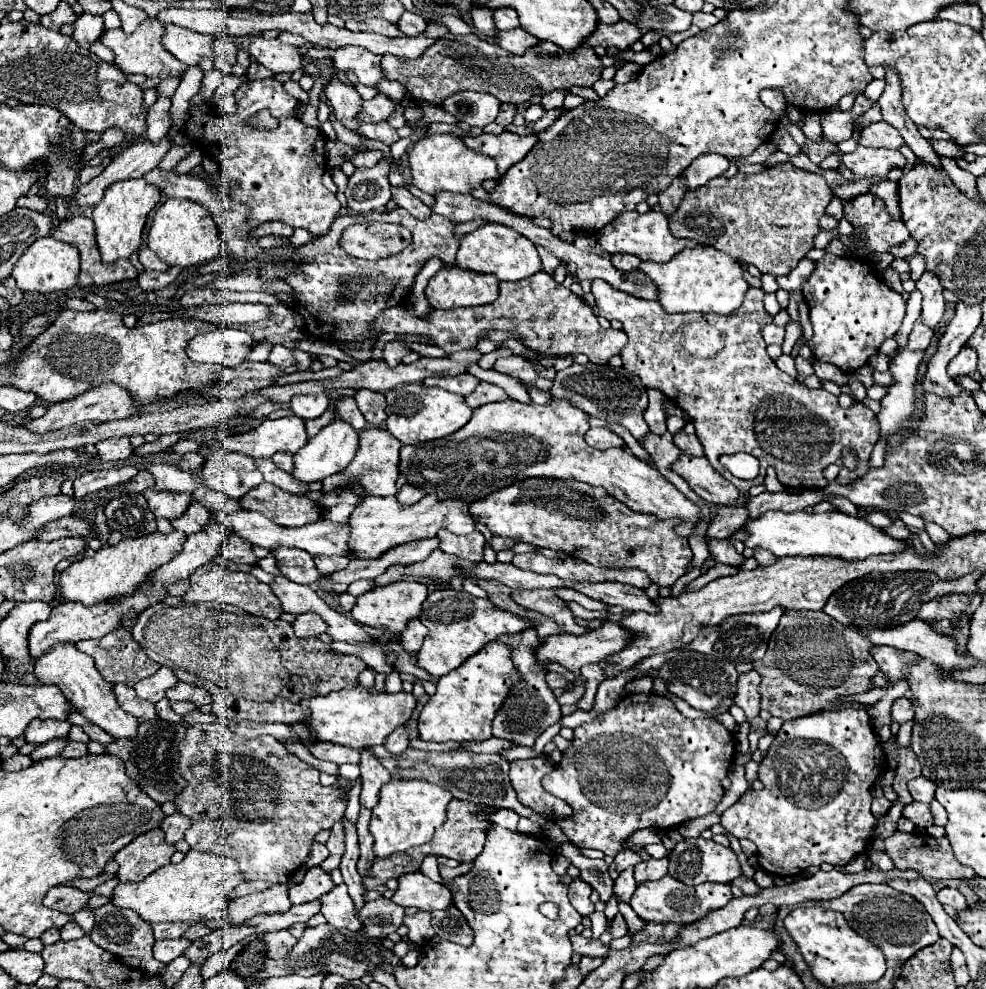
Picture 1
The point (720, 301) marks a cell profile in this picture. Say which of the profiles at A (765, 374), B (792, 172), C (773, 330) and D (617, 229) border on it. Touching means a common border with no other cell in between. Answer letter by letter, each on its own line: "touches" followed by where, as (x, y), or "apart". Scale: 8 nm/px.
A: touches (703, 312)
B: touches (719, 250)
C: apart
D: touches (672, 258)

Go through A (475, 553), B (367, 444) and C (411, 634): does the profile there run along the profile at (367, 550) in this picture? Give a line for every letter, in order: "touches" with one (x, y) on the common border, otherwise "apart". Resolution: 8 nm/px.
A: touches (453, 532)
B: touches (381, 496)
C: apart

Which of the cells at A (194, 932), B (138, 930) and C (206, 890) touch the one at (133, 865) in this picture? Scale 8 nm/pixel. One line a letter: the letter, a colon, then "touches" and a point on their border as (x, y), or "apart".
A: apart
B: apart
C: touches (146, 876)

